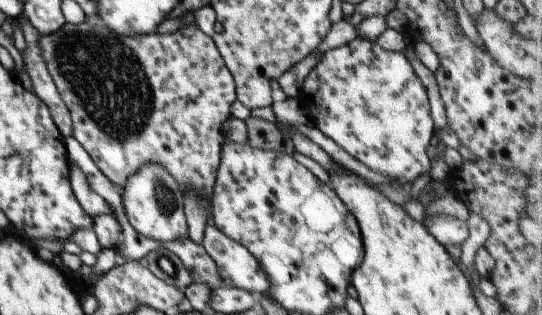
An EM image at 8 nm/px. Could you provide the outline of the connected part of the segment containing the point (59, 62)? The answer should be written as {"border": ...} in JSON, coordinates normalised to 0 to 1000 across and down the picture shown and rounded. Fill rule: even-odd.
{"border":[[[183,57],[179,73],[148,76],[120,70],[107,95],[90,111],[74,111],[74,159],[79,194],[101,260],[116,327],[127,343],[135,422],[149,467],[161,479],[164,498],[181,524],[181,533],[201,565],[203,578],[216,581],[229,594],[234,565],[262,533],[271,514],[286,514],[299,524],[327,571],[338,613],[345,597],[354,610],[367,610],[391,635],[391,606],[397,587],[399,549],[406,521],[406,486],[411,451],[419,441],[410,413],[411,394],[426,371],[426,330],[435,317],[435,270],[423,219],[415,206],[406,162],[400,156],[391,117],[378,111],[362,79],[330,92],[315,108],[290,108],[286,102],[256,114],[225,114],[214,108],[196,83],[196,73]]]}

